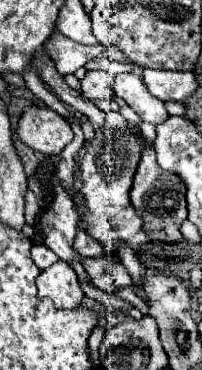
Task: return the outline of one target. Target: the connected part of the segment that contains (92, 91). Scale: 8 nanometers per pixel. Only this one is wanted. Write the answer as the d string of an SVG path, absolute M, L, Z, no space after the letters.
M88 70L86 76L80 80L80 88L82 88L82 94L86 98L112 98L114 90L112 90L112 82L114 82L114 76L110 72L104 72L104 70Z

